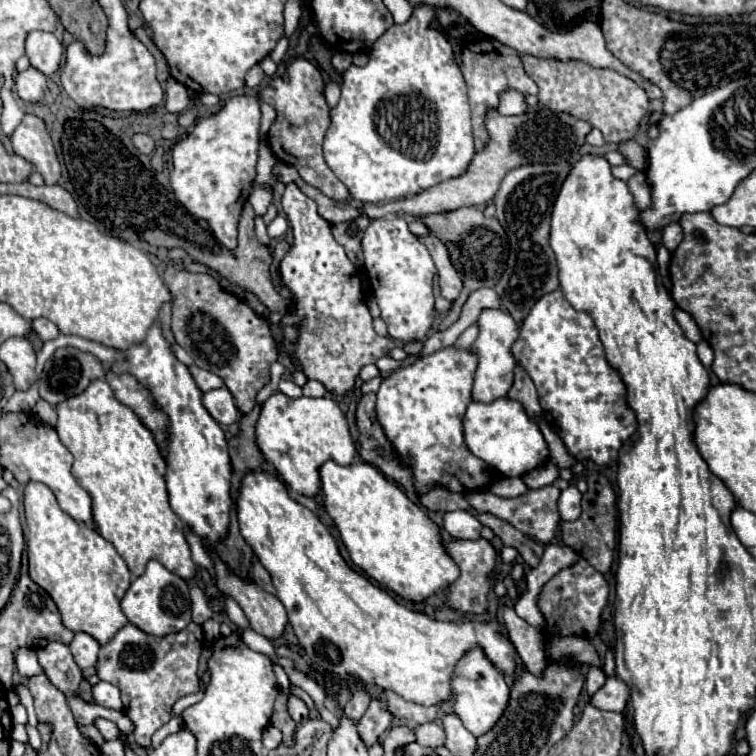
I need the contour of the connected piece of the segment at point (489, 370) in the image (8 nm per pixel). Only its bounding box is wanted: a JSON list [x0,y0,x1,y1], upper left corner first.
[469,308,519,404]

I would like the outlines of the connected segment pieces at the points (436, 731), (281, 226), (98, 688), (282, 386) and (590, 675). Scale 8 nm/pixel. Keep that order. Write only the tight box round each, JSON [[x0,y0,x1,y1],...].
[[415,722,445,746],[269,216,287,238],[93,682,123,710],[279,378,301,398],[585,666,607,696]]

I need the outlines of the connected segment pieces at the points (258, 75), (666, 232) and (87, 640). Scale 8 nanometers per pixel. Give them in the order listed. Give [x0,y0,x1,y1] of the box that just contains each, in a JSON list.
[[247,64,265,88],[661,222,683,252],[69,632,99,670]]

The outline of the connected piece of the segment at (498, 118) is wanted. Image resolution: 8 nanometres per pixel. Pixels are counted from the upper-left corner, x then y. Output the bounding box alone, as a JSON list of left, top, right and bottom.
[363,108,591,218]

